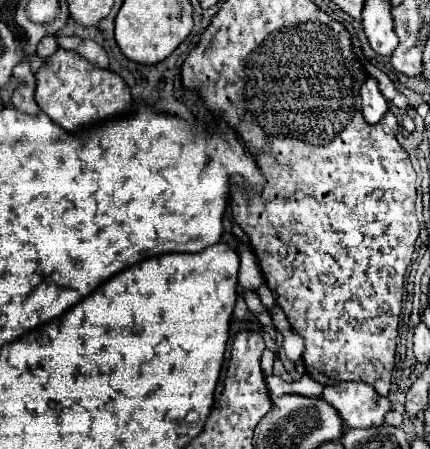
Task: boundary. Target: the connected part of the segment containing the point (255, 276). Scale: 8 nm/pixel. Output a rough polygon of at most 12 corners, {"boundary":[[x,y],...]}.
{"boundary":[[241,249],[239,285],[255,291],[265,281],[249,249]]}

